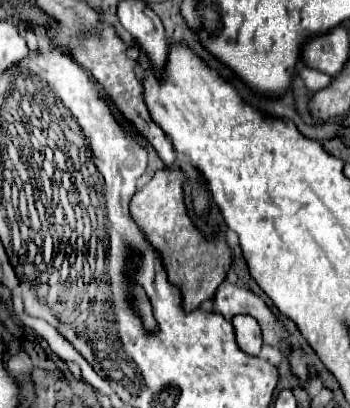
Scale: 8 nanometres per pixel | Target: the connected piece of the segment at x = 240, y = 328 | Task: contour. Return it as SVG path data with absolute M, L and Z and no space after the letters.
M237 315L233 317L231 323L235 327L235 339L237 339L239 349L247 355L259 355L263 339L261 339L261 329L257 321L247 315Z

